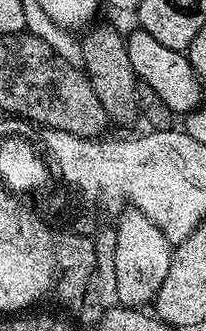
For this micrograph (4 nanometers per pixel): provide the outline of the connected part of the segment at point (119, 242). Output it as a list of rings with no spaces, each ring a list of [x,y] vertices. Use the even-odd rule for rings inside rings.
[[[129,206],[120,215],[120,224],[114,227],[114,273],[118,277],[118,293],[115,298],[121,307],[143,308],[155,300],[162,280],[170,273],[170,261],[174,250],[168,238],[138,208]]]

